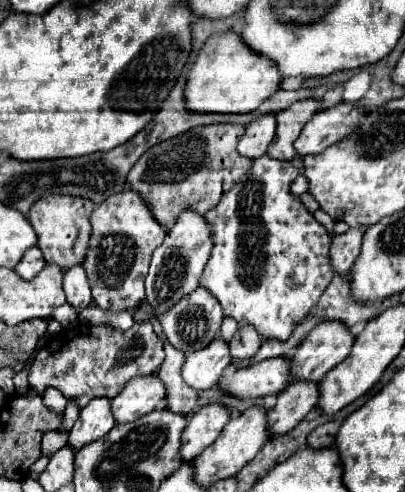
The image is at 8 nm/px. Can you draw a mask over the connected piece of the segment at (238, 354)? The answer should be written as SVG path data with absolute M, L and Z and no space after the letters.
M240 327L234 339L230 341L230 355L232 361L250 359L256 355L258 347L262 345L262 339L256 335L256 331L250 331L250 327Z

